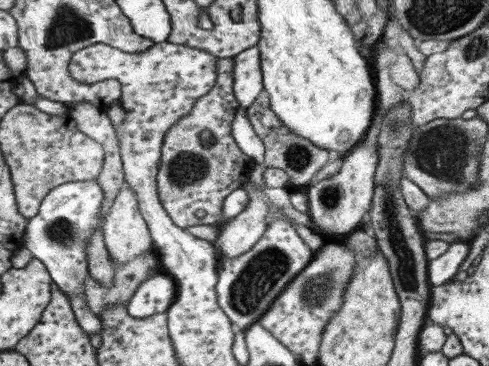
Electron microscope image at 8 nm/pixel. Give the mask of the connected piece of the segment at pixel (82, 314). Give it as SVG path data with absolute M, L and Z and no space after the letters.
M99 180L64 183L51 191L40 207L40 212L28 222L24 237L25 245L33 257L46 265L57 291L65 291L70 299L80 326L87 334L102 333L101 318L86 302L86 281L89 271L88 241L102 219L105 191Z

